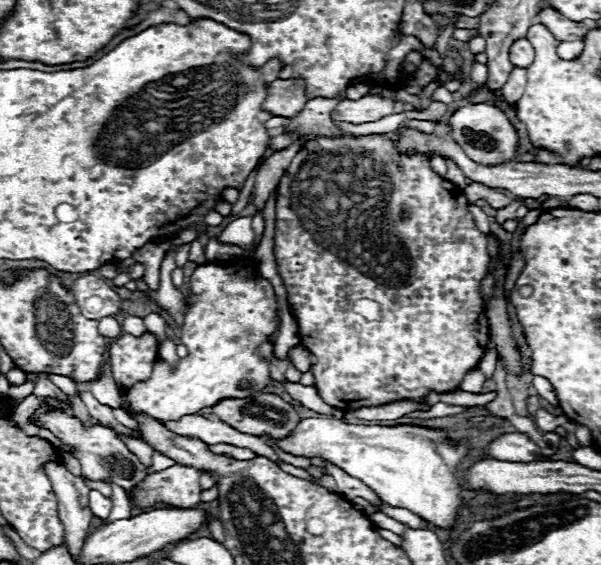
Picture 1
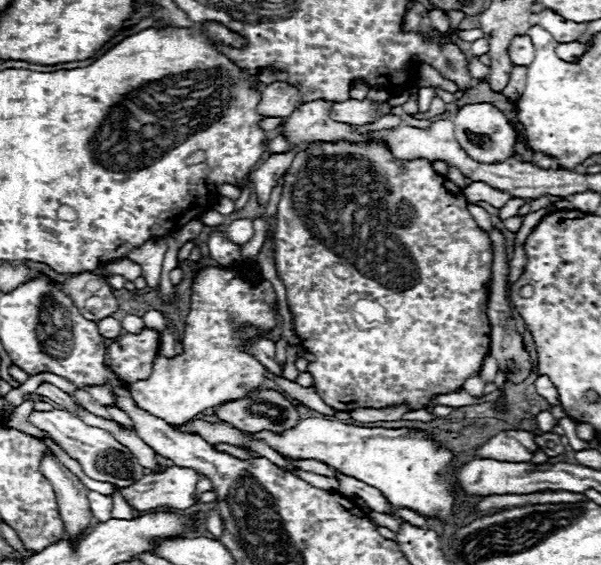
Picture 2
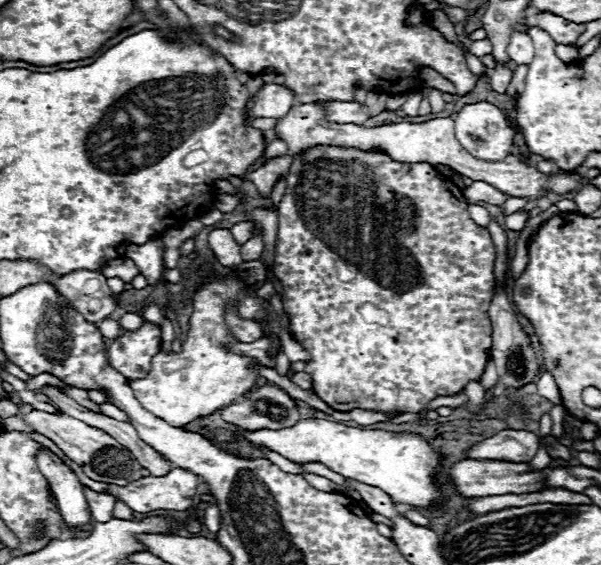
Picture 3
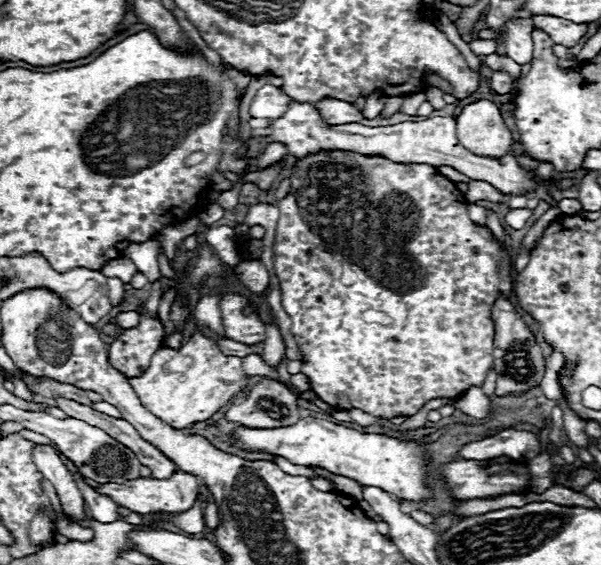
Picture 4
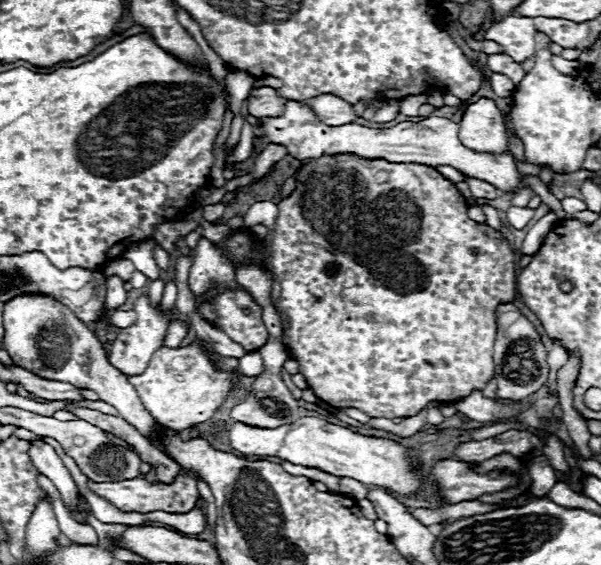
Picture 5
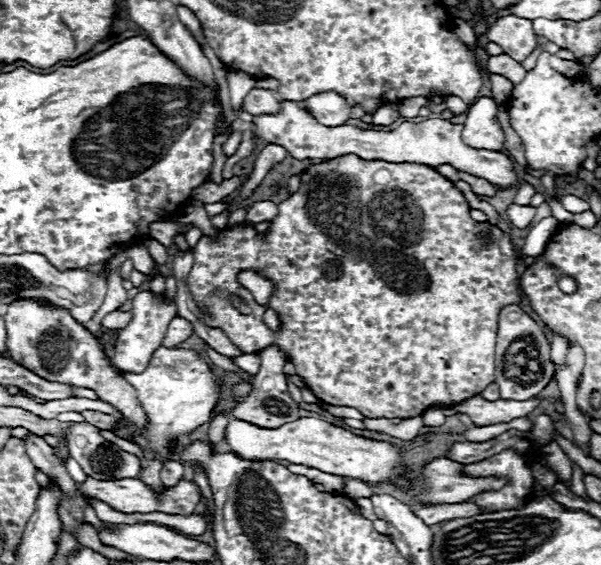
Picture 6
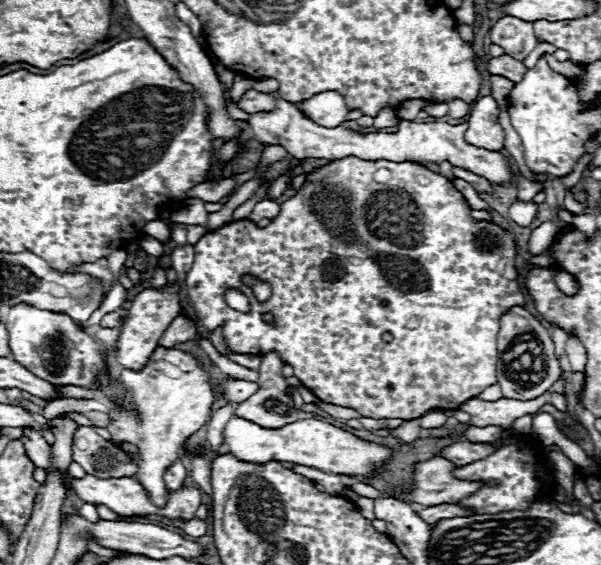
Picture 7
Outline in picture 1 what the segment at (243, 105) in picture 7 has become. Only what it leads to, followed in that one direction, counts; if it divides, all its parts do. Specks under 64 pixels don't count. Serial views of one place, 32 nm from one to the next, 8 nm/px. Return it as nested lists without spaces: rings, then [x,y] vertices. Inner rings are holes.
[[[274,80],[268,88],[268,94],[262,102],[262,110],[272,116],[292,116],[300,112],[306,104],[304,82],[300,80]]]

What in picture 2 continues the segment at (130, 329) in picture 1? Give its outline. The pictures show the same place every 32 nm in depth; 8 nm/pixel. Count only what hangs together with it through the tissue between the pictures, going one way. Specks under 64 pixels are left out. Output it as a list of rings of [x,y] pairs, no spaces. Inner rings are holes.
[[[126,314],[124,320],[122,320],[122,326],[126,332],[132,332],[132,334],[138,334],[142,328],[144,328],[144,322],[140,316],[136,314]]]

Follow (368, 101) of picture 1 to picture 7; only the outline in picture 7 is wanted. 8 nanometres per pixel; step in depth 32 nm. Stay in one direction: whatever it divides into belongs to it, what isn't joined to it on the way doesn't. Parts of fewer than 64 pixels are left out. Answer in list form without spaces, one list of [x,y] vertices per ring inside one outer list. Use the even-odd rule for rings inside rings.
[[[324,92],[318,96],[312,96],[308,100],[296,102],[296,106],[316,124],[336,128],[346,120],[348,108],[344,98],[338,92]]]

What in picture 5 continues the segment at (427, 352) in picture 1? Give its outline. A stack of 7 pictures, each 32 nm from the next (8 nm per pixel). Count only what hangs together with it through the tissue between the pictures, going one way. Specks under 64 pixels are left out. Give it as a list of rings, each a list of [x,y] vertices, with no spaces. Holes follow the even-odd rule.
[[[338,154],[332,158],[310,160],[296,174],[296,190],[280,202],[280,214],[274,224],[270,246],[266,248],[262,242],[257,242],[250,229],[237,229],[226,238],[226,248],[232,254],[232,260],[228,260],[216,244],[212,244],[206,238],[200,238],[198,246],[194,248],[194,264],[190,268],[190,278],[188,278],[192,294],[198,300],[204,300],[208,290],[222,288],[220,294],[210,296],[210,300],[214,302],[216,314],[218,314],[218,326],[230,336],[230,340],[240,344],[244,350],[248,350],[248,352],[260,350],[268,342],[268,330],[264,328],[262,318],[258,318],[258,314],[262,310],[256,306],[250,292],[240,288],[240,284],[236,282],[236,269],[250,264],[256,264],[263,268],[268,266],[269,273],[280,282],[280,288],[282,288],[280,298],[278,298],[278,308],[286,314],[286,318],[290,322],[288,328],[284,330],[280,342],[282,342],[282,346],[288,348],[286,352],[294,354],[294,360],[298,362],[298,372],[306,378],[312,392],[322,402],[326,402],[330,406],[358,408],[364,414],[368,414],[370,418],[380,418],[380,416],[390,418],[390,420],[392,418],[410,418],[410,416],[416,416],[430,402],[442,402],[442,404],[460,402],[462,398],[470,396],[472,390],[482,390],[488,384],[488,380],[494,376],[496,308],[498,308],[498,304],[514,302],[514,288],[516,288],[514,252],[502,232],[496,232],[488,224],[478,224],[468,218],[466,198],[458,192],[458,188],[450,180],[446,180],[442,174],[438,174],[436,168],[432,168],[432,166],[394,164],[394,162],[386,162],[382,158],[366,160],[356,154]],[[242,308],[250,308],[252,312],[248,316],[242,316],[242,312],[238,312]]]

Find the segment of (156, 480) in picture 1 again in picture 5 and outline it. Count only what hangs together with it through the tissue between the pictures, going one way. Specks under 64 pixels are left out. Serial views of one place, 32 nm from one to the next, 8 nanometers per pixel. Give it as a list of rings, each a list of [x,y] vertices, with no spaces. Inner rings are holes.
[[[180,476],[180,478],[176,478],[174,484],[150,484],[150,482],[144,482],[142,478],[122,480],[122,482],[94,482],[94,480],[88,480],[88,488],[94,494],[98,494],[100,498],[114,504],[118,510],[140,512],[140,514],[148,514],[148,512],[154,512],[154,510],[162,510],[162,512],[170,512],[170,514],[186,514],[186,512],[194,510],[194,506],[200,500],[200,494],[196,490],[196,480],[190,478],[190,476]]]

